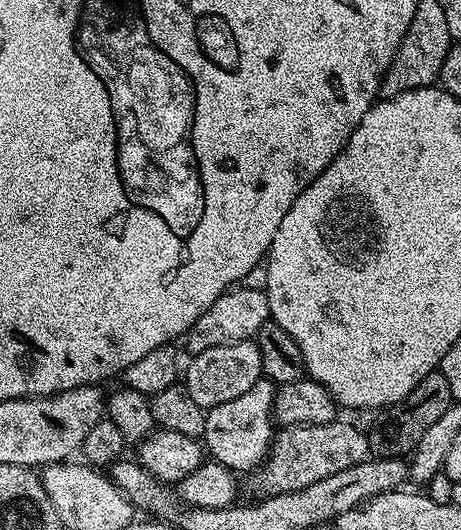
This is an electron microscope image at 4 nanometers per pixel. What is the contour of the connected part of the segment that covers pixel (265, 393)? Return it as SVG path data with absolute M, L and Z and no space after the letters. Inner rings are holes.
M264 377L256 381L248 393L207 410L201 442L211 460L222 463L235 473L253 472L261 464L276 434L276 424L272 418L275 390L275 384Z

